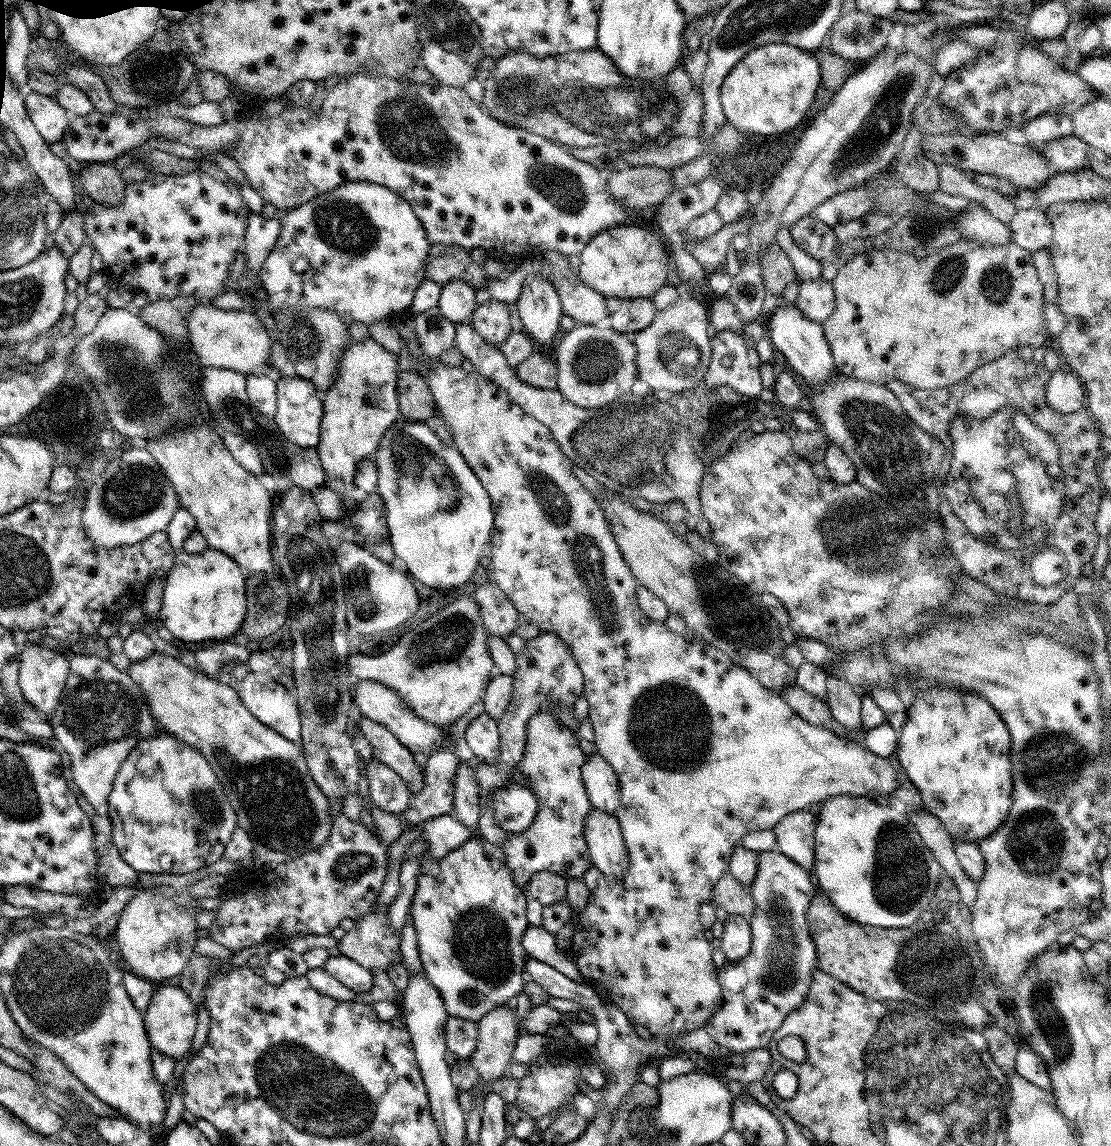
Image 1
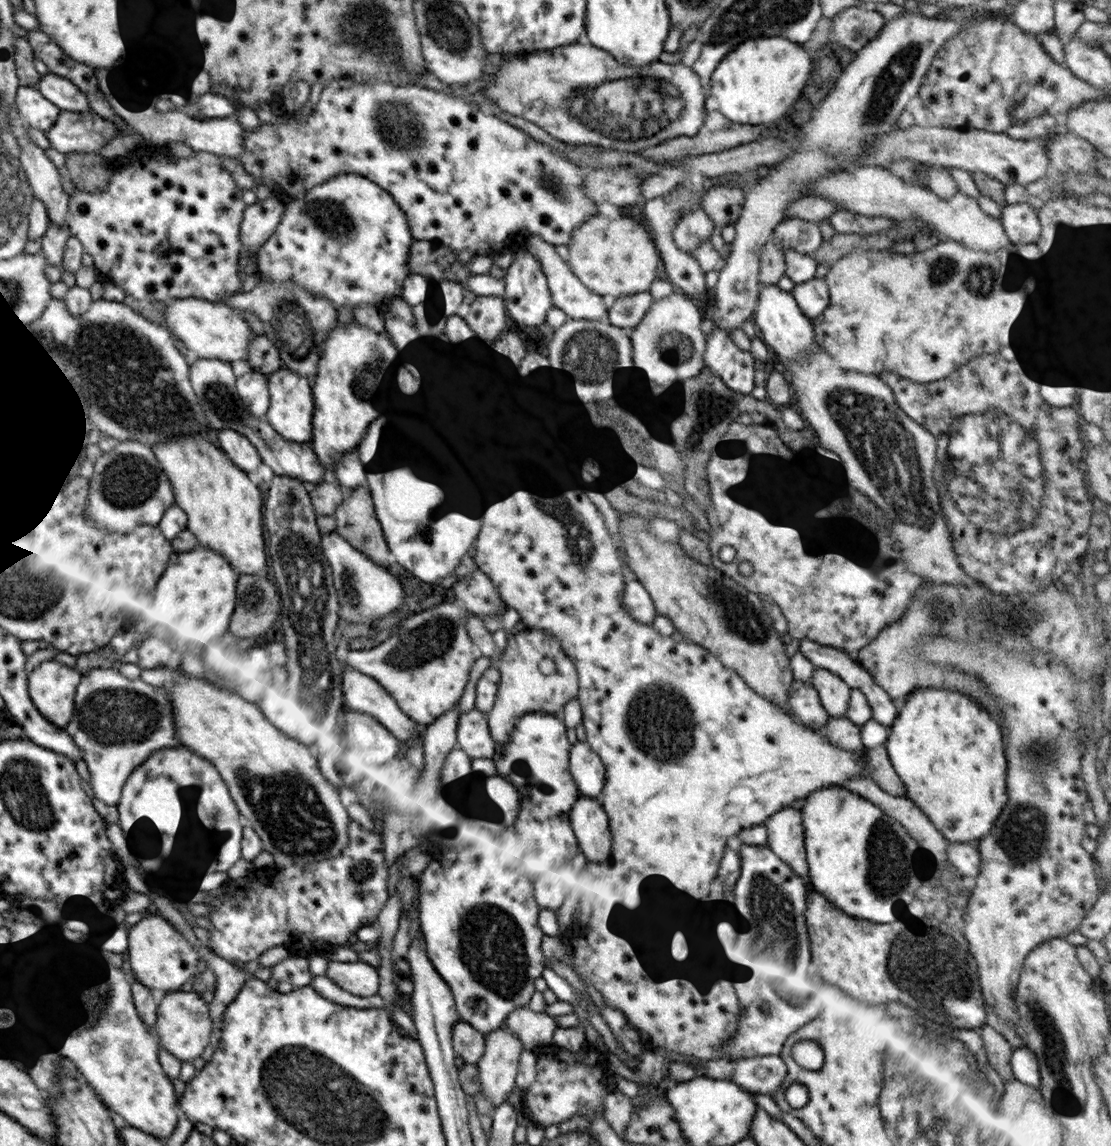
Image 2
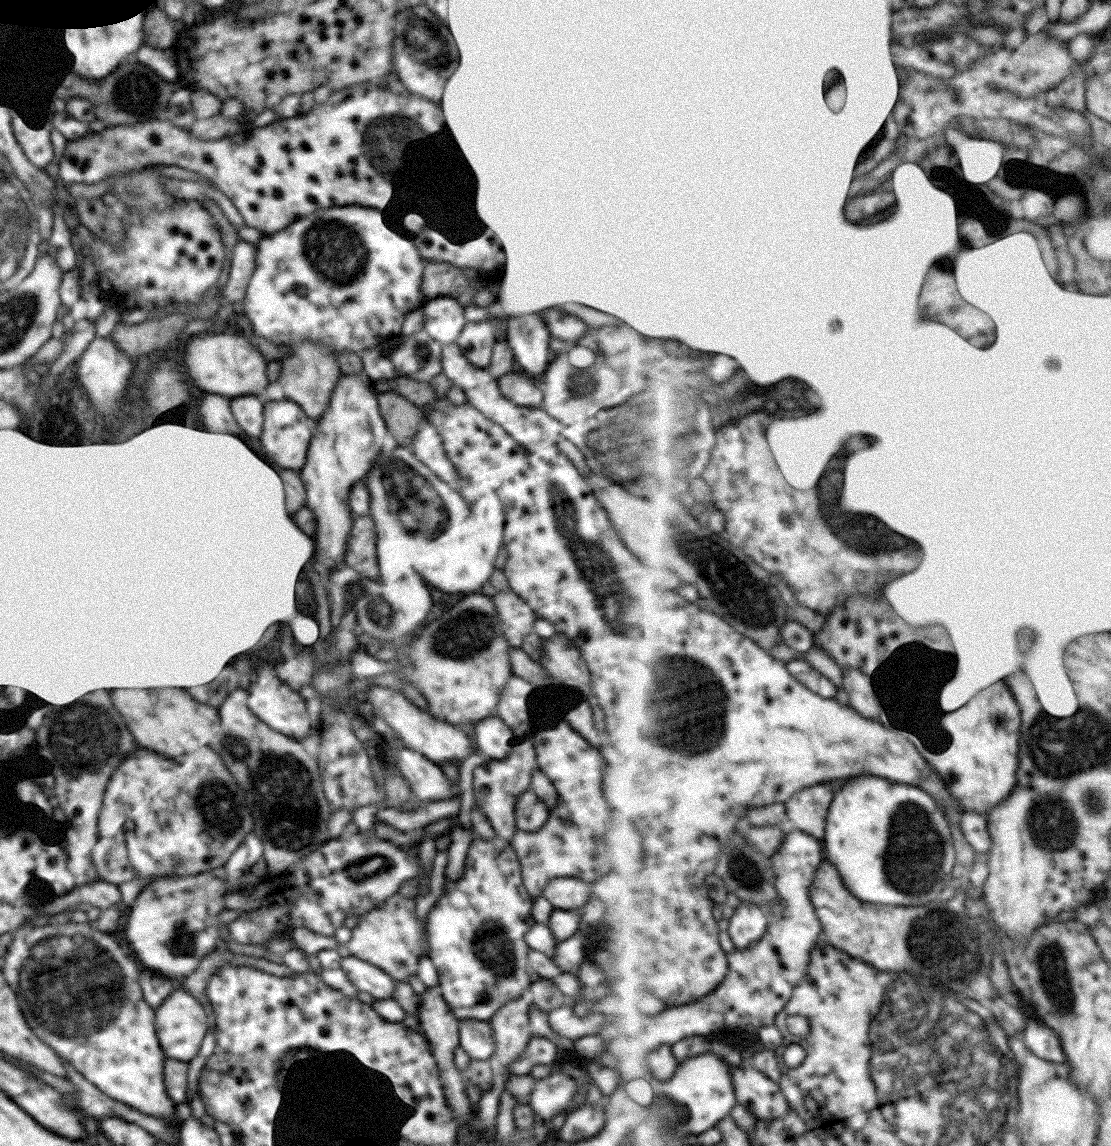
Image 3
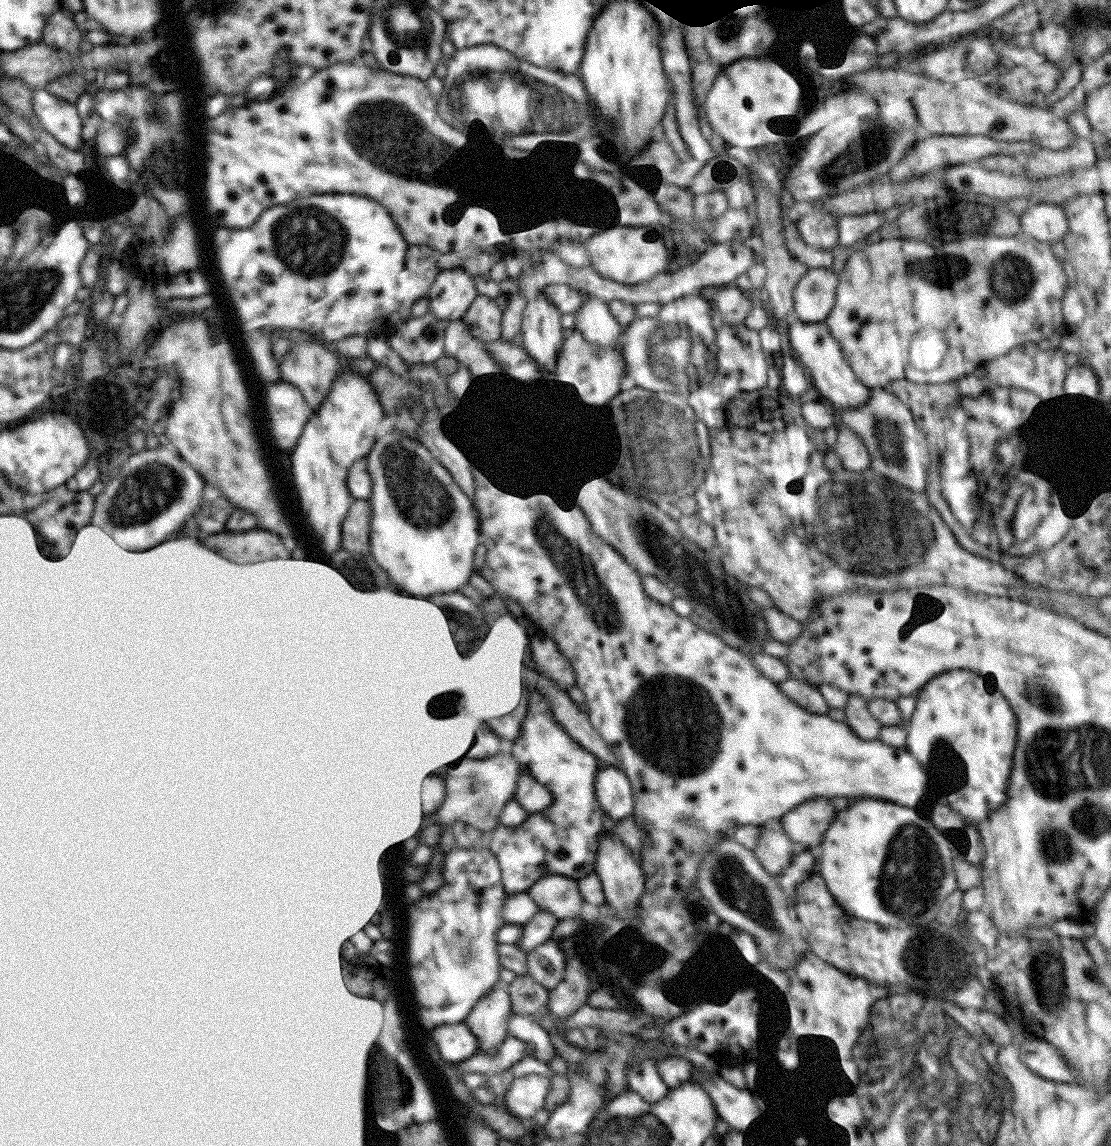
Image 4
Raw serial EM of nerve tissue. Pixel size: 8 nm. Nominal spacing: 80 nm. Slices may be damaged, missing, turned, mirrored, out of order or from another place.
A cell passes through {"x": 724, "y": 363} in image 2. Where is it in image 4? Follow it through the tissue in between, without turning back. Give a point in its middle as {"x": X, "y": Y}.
{"x": 742, "y": 365}

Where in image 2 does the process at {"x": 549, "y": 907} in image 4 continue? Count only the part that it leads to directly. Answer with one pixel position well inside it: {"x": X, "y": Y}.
{"x": 551, "y": 887}

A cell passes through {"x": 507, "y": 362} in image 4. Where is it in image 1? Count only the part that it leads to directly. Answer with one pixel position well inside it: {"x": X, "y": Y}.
{"x": 538, "y": 372}

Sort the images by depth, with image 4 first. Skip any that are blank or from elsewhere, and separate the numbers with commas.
4, 3, 1, 2

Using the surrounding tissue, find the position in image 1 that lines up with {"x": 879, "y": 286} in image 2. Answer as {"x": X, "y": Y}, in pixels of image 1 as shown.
{"x": 889, "y": 292}

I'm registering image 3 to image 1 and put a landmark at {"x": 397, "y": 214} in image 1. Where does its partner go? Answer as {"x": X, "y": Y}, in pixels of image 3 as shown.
{"x": 385, "y": 236}

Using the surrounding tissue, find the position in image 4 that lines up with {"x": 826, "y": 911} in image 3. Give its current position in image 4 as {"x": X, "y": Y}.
{"x": 820, "y": 930}

